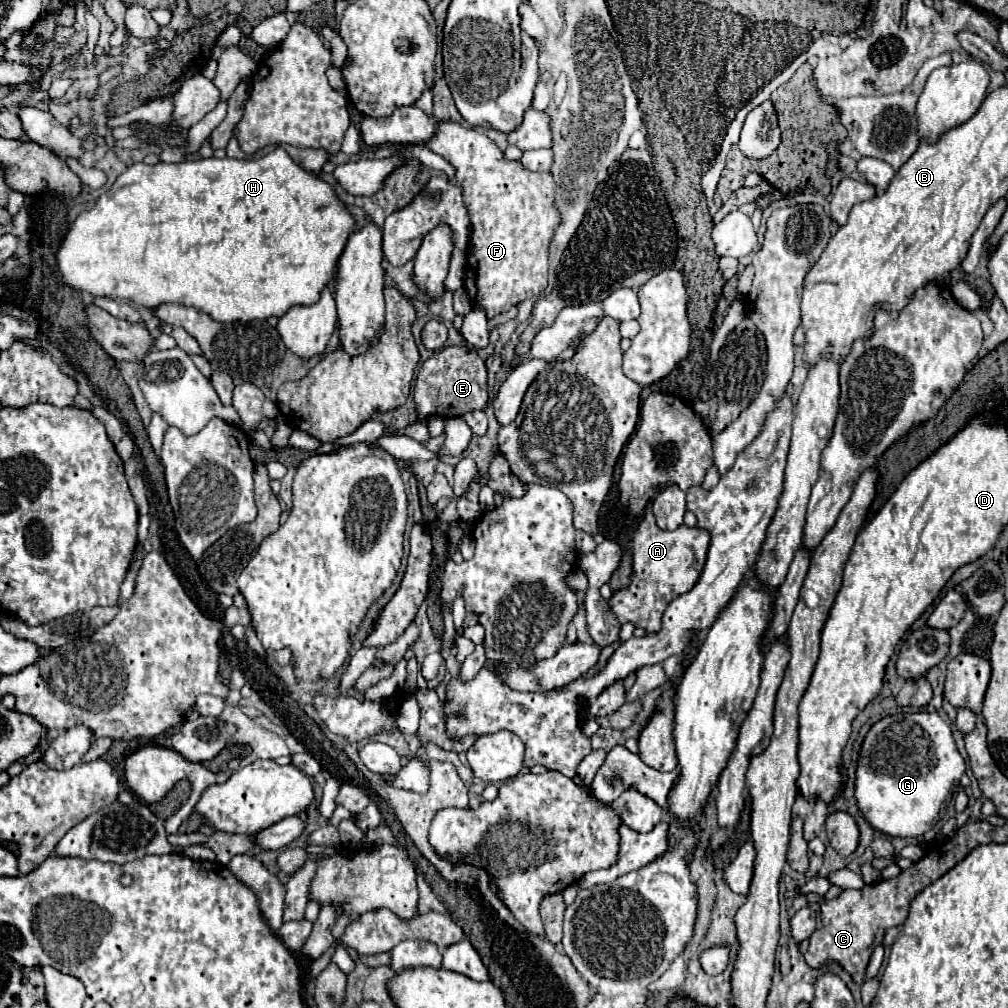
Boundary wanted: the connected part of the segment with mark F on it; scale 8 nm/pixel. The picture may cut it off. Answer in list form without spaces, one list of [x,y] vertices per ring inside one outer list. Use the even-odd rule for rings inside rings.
[[[443,120],[433,134],[433,140],[427,144],[429,150],[443,156],[457,168],[455,182],[463,190],[465,208],[471,218],[471,236],[469,236],[469,254],[467,254],[467,272],[465,272],[465,290],[471,302],[477,302],[485,308],[487,318],[507,312],[519,302],[541,296],[547,288],[547,254],[549,242],[555,226],[559,224],[559,210],[553,206],[555,184],[551,184],[549,172],[529,172],[521,162],[507,160],[503,152],[491,142],[485,134],[479,134],[471,128],[465,128],[453,120]]]

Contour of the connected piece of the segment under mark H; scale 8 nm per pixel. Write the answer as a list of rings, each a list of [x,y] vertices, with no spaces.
[[[275,148],[275,150],[271,150],[271,152],[265,154],[265,156],[259,156],[259,158],[245,158],[245,160],[235,160],[235,158],[215,158],[215,156],[211,156],[211,158],[199,158],[199,160],[183,160],[183,162],[177,162],[177,164],[157,162],[155,166],[149,166],[149,164],[145,164],[145,162],[137,162],[137,164],[129,166],[129,168],[127,168],[127,170],[125,170],[117,180],[115,180],[115,184],[113,184],[111,188],[107,188],[107,190],[97,198],[97,202],[95,202],[93,208],[83,210],[83,212],[81,212],[81,214],[71,222],[71,226],[69,226],[69,230],[67,230],[67,234],[65,234],[65,238],[63,238],[61,246],[59,246],[59,250],[57,250],[57,254],[55,254],[55,260],[57,260],[57,274],[59,274],[59,278],[61,278],[61,282],[63,282],[65,286],[69,286],[69,288],[73,288],[73,290],[89,292],[89,294],[95,296],[95,298],[131,300],[131,302],[135,302],[135,304],[147,308],[147,310],[153,312],[153,314],[155,314],[155,310],[157,310],[161,304],[169,304],[169,302],[173,302],[173,304],[181,304],[181,306],[195,306],[195,308],[207,312],[207,314],[209,314],[213,320],[217,320],[217,322],[235,322],[235,320],[241,320],[241,322],[249,322],[249,320],[267,320],[269,316],[283,316],[283,314],[285,314],[291,306],[295,306],[295,304],[315,304],[315,302],[319,300],[321,290],[323,290],[323,288],[333,280],[333,270],[337,268],[337,260],[339,260],[339,256],[341,256],[341,252],[343,252],[343,248],[345,248],[345,242],[347,242],[349,234],[355,230],[353,226],[355,226],[353,216],[345,210],[345,206],[341,204],[341,200],[335,196],[333,188],[331,188],[327,182],[319,180],[315,174],[311,174],[311,172],[303,170],[301,166],[297,166],[297,164],[289,158],[289,154],[287,154],[283,148]]]

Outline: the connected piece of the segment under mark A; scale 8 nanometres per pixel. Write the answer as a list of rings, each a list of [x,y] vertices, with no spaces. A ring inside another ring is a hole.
[[[647,510],[643,520],[639,522],[635,534],[633,534],[633,574],[631,582],[625,590],[613,592],[609,598],[609,608],[617,616],[621,624],[633,622],[635,626],[645,628],[647,632],[659,632],[661,630],[661,616],[669,602],[693,588],[693,584],[699,580],[705,556],[709,550],[709,532],[703,528],[689,528],[679,526],[675,530],[661,530],[655,524],[653,514]]]

